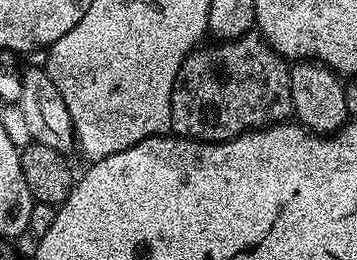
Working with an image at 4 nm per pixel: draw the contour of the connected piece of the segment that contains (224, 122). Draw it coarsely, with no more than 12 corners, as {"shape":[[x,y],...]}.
{"shape":[[256,31],[198,47],[170,130],[233,141],[293,117],[290,62]]}

